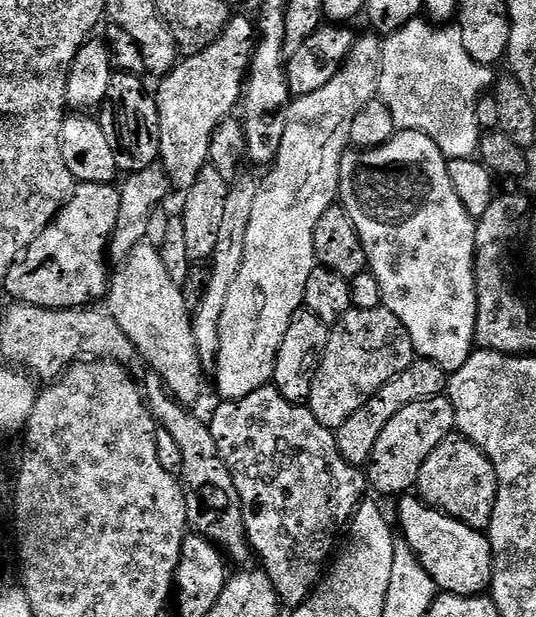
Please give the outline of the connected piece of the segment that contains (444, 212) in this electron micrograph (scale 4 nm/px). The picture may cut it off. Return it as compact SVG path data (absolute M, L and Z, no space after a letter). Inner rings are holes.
M397 130L392 138L377 147L345 150L338 199L350 221L354 221L354 229L358 229L358 237L366 249L370 276L373 275L353 284L353 306L362 309L381 306L379 285L384 279L388 279L388 287L408 287L408 279L412 279L412 287L428 283L428 287L436 287L436 291L448 291L448 279L452 279L452 271L456 271L456 267L452 267L452 255L464 259L464 255L460 255L460 243L464 243L464 247L476 247L477 224L455 191L448 163L440 146L422 131Z

